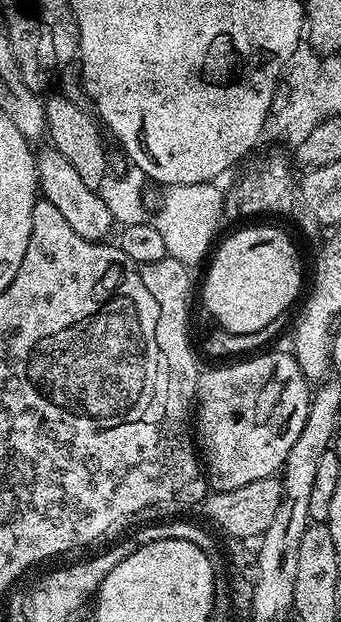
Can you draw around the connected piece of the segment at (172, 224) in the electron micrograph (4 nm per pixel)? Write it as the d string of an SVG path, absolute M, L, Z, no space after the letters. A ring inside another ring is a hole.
M214 182L173 185L162 192L158 208L154 212L156 215L153 216L153 222L161 233L162 239L165 240L165 249L170 258L188 265L199 262L202 264L208 258L209 252L216 242L215 230L225 223L224 192L218 191L215 186Z

